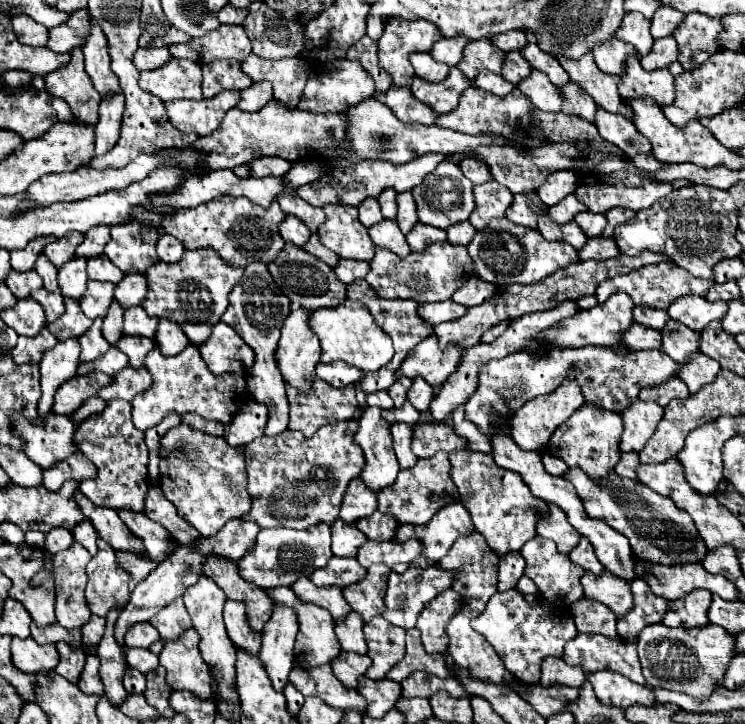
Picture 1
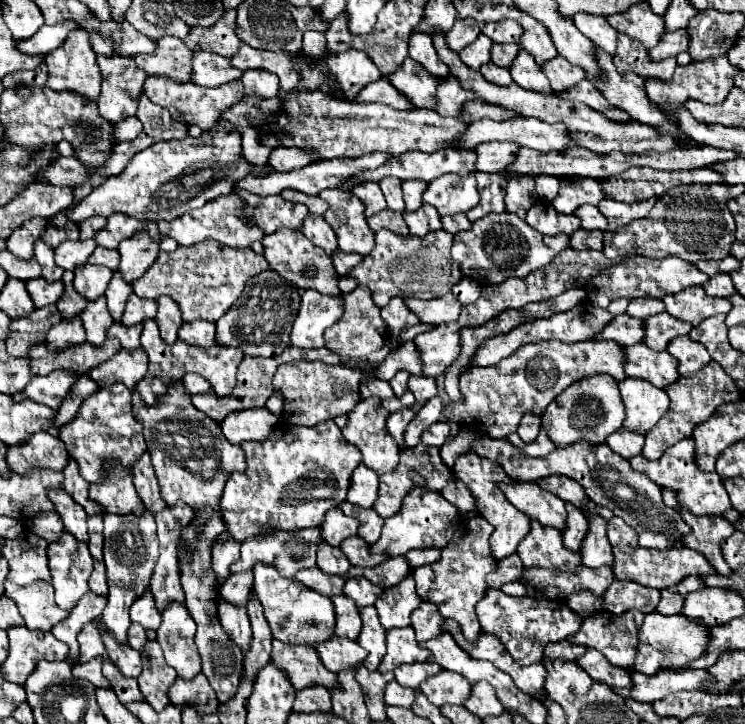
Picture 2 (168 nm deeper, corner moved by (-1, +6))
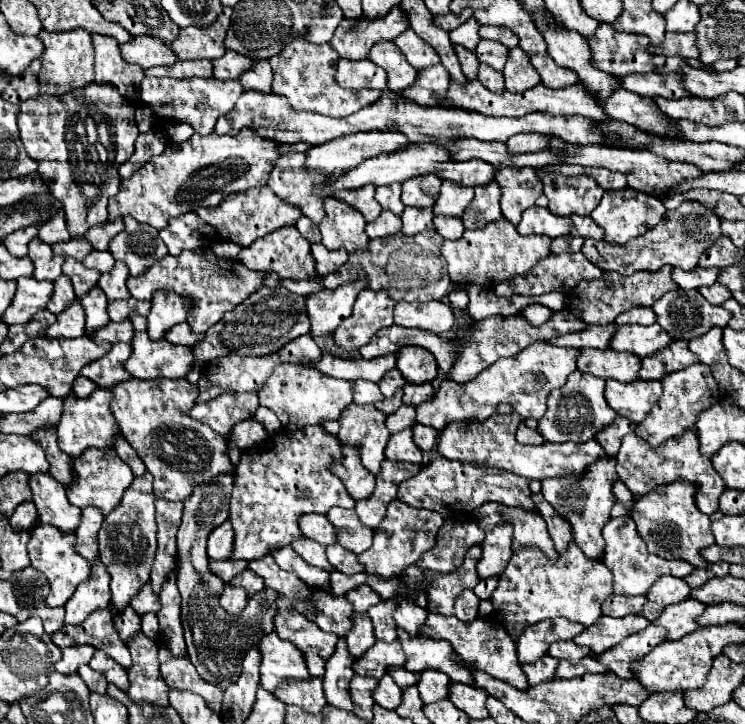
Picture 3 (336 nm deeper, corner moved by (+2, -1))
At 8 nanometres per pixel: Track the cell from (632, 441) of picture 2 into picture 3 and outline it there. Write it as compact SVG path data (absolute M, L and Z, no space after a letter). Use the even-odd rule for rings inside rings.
M615 417L613 423L609 423L607 427L603 427L597 435L595 441L605 449L607 455L617 455L619 451L619 443L623 439L623 435L635 431L635 423L623 417Z

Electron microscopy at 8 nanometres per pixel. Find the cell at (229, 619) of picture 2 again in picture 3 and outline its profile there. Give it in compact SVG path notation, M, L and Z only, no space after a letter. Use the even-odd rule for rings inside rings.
M225 585L219 603L221 603L221 607L223 607L225 611L229 611L231 615L239 615L239 611L243 611L243 607L247 605L247 591L241 589L241 587Z

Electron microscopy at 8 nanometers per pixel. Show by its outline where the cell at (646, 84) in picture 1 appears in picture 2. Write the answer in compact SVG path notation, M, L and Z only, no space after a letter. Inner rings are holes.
M618 36L618 50L614 54L614 64L620 74L634 72L642 76L644 80L662 80L670 82L676 60L662 60L662 62L652 62L648 52L642 48L642 44L636 44L636 40L630 40L630 36Z

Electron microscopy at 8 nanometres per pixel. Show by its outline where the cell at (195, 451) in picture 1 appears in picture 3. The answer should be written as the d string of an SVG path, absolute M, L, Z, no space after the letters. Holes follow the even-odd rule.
M125 379L111 387L111 393L111 413L121 435L139 453L147 471L153 473L155 497L171 501L179 495L179 501L185 501L195 485L207 483L223 471L231 471L227 441L189 415L199 395L197 385L187 379Z

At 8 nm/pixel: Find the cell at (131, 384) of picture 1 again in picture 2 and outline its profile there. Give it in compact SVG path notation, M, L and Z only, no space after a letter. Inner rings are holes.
M142 348L134 350L134 352L118 352L118 356L112 356L106 364L100 364L98 368L90 370L88 376L100 386L112 386L116 382L122 382L126 388L134 388L134 384L138 380L142 380L148 372L148 360L146 360L146 352L142 352Z

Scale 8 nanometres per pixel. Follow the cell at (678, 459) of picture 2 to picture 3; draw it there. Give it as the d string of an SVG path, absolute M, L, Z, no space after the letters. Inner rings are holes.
M693 425L687 427L681 435L671 437L657 447L651 447L647 441L637 437L635 433L625 435L621 439L621 449L617 453L617 471L619 471L619 479L627 487L631 487L631 491L635 491L635 495L647 495L647 491L651 491L655 485L667 483L671 479L679 479L679 477L689 479L697 487L695 501L697 501L699 511L703 511L705 515L719 511L719 497L727 489L723 479L715 471L711 459L701 455L697 429Z

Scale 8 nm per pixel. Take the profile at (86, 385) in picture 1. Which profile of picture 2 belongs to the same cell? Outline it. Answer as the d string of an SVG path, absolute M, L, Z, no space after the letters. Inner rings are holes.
M54 370L48 376L36 376L22 392L14 394L16 400L32 400L38 404L46 404L50 408L60 408L64 398L70 394L70 388L78 382L80 374Z

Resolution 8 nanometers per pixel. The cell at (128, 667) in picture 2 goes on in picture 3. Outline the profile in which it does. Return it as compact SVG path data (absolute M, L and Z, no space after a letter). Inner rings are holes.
M99 609L93 611L81 625L63 625L59 631L51 635L53 643L57 647L69 647L69 645L93 645L99 651L105 651L111 655L123 669L131 667L131 655L127 645L115 635L115 627L111 623L111 611Z

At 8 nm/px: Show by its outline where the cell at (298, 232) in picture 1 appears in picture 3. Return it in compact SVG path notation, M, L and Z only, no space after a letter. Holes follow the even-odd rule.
M267 185L265 187L255 187L255 189L247 189L241 193L235 193L227 199L223 199L223 203L219 203L217 207L199 207L195 211L207 225L211 225L219 237L223 241L231 241L237 243L241 247L249 247L255 239L287 227L287 225L295 225L295 221L303 215L299 211L299 207L285 203L283 199L279 199Z

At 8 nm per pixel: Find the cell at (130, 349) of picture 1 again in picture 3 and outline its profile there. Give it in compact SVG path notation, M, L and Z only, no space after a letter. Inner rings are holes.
M125 319L121 323L113 323L109 321L105 327L101 327L99 331L93 333L93 341L95 343L117 343L117 341L123 341L123 343L131 343L133 339L133 327L131 327L131 321Z

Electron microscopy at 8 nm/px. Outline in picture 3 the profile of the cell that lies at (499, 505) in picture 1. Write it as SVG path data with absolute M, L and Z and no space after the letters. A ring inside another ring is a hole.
M505 523L505 525L499 525L495 527L495 531L487 533L483 545L483 557L481 561L477 563L477 573L481 579L489 579L489 577L499 577L511 555L513 555L513 549L511 549L511 525Z

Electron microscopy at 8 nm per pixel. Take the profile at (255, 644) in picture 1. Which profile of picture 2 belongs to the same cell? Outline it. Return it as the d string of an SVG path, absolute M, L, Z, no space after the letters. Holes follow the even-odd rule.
M240 572L240 574L232 574L230 580L226 580L226 584L222 584L220 592L222 598L232 604L232 606L240 606L244 608L250 600L250 592L252 592L252 572Z

